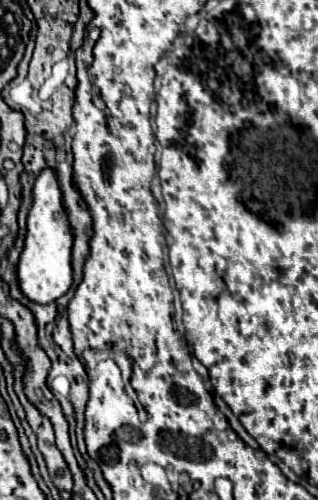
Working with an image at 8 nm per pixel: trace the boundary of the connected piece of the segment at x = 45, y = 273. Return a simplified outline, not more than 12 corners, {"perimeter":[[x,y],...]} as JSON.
{"perimeter":[[54,171],[32,189],[18,287],[34,303],[72,283],[72,235]]}

